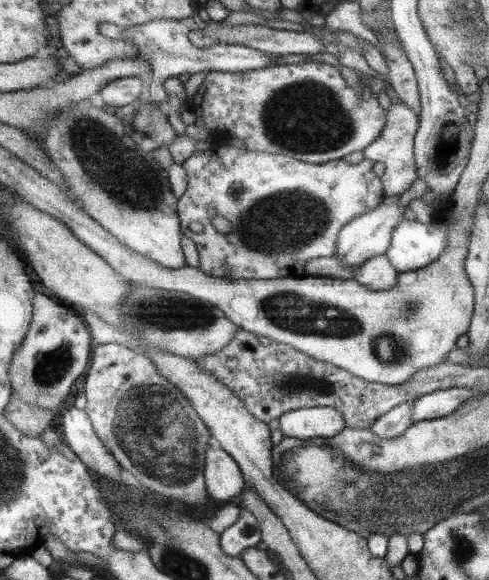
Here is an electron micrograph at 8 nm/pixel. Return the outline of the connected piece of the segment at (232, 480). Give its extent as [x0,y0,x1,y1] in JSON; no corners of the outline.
[204,443,246,501]

